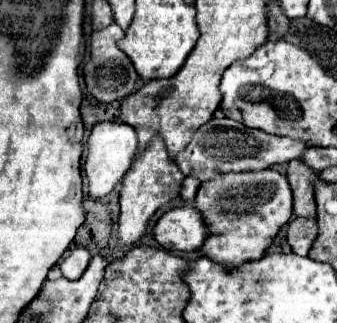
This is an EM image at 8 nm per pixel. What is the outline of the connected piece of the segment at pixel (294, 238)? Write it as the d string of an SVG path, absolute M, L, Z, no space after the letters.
M294 218L288 224L286 240L298 256L308 254L308 250L312 246L312 242L316 240L316 236L318 236L318 226L316 226L314 218Z

